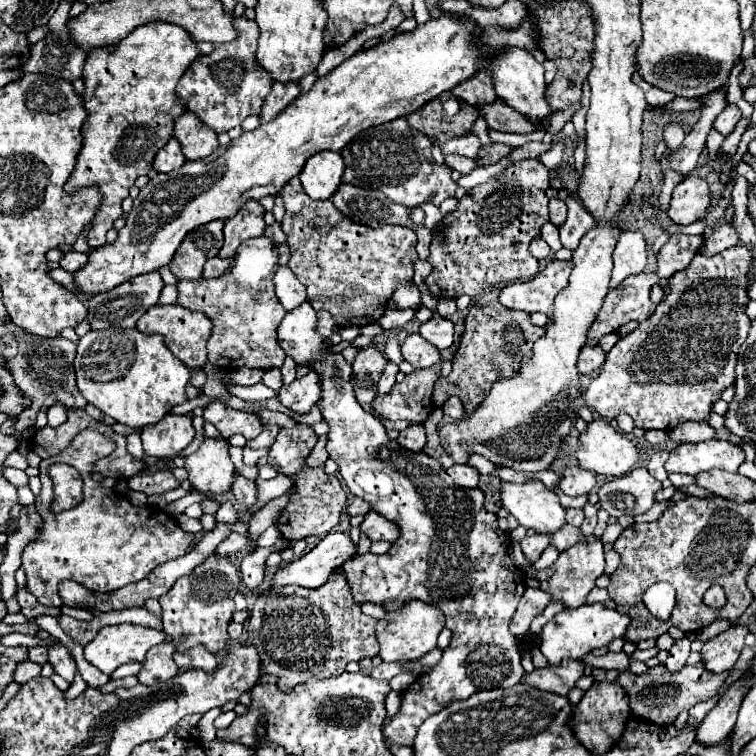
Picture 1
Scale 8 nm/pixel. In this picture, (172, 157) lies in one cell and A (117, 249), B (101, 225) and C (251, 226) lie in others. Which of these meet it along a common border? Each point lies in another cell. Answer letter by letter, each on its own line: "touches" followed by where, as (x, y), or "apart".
A: touches (174, 169)
B: touches (158, 150)
C: apart

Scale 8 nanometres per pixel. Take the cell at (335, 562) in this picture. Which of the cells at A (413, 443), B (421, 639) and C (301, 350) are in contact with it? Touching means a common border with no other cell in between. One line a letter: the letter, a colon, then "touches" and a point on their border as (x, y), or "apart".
A: apart
B: apart
C: touches (347, 560)

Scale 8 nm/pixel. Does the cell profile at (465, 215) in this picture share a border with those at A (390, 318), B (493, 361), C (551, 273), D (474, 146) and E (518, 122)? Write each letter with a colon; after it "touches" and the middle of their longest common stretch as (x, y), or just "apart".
A: apart
B: touches (486, 291)
C: touches (520, 281)
D: apart
E: apart

